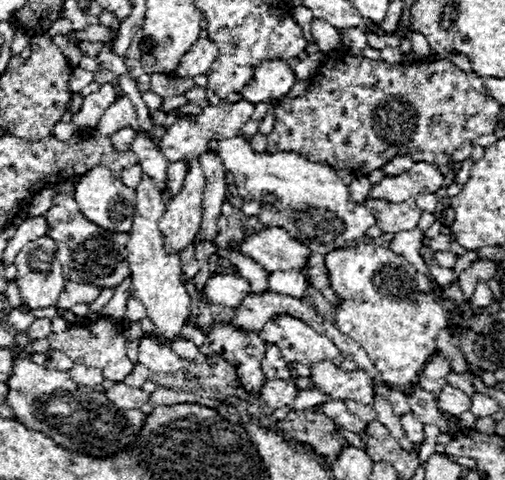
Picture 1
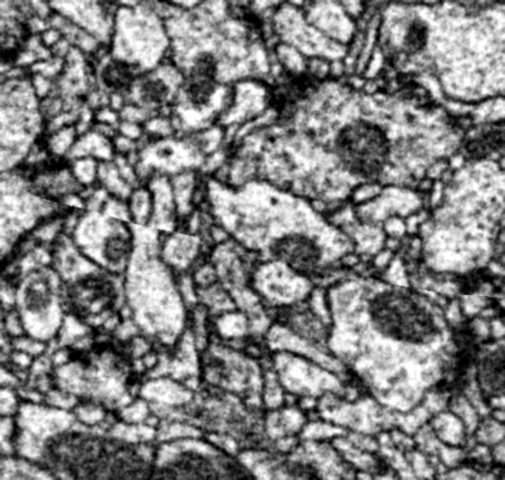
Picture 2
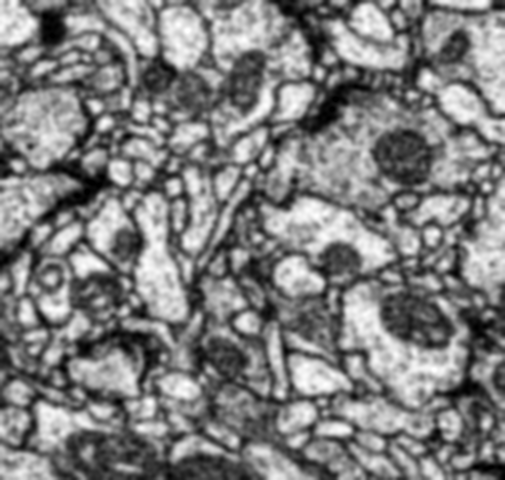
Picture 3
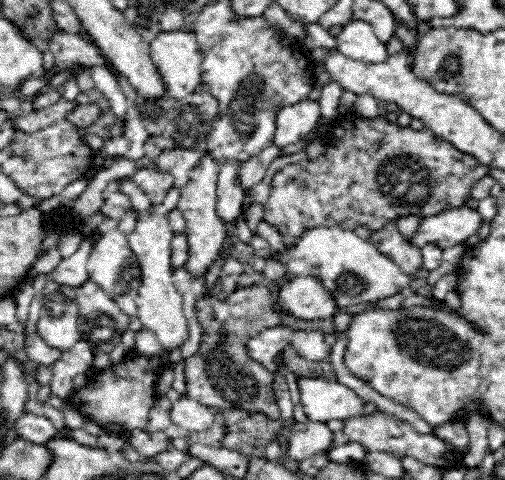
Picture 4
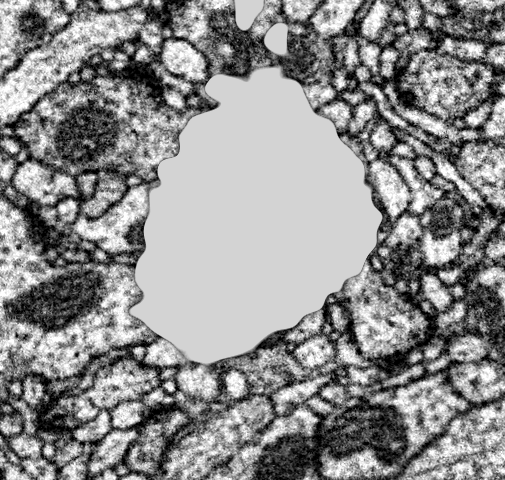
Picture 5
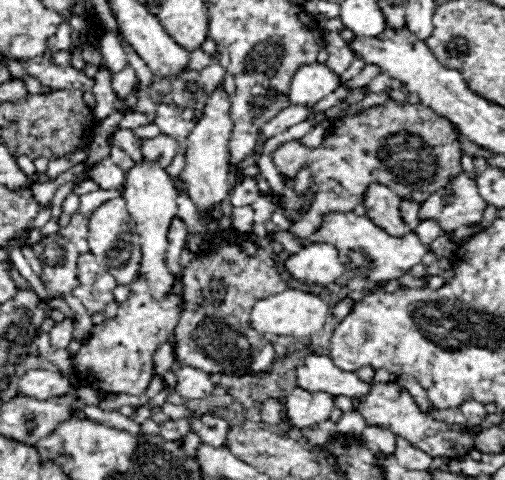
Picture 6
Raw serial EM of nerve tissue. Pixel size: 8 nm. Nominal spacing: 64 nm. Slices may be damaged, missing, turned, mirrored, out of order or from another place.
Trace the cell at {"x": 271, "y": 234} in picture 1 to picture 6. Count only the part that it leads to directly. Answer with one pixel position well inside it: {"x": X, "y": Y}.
{"x": 318, "y": 265}

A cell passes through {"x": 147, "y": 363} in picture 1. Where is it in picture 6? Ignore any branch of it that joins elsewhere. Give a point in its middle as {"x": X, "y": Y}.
{"x": 192, "y": 384}

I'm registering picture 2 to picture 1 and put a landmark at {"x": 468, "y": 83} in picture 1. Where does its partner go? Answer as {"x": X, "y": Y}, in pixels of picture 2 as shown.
{"x": 435, "y": 106}

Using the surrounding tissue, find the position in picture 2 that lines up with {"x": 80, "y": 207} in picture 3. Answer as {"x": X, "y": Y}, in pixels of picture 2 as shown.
{"x": 68, "y": 213}

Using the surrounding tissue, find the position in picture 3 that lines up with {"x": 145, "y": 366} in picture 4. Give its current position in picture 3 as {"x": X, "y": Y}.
{"x": 140, "y": 334}

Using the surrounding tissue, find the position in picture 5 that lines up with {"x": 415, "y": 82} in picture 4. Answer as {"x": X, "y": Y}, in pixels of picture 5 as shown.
{"x": 69, "y": 36}

